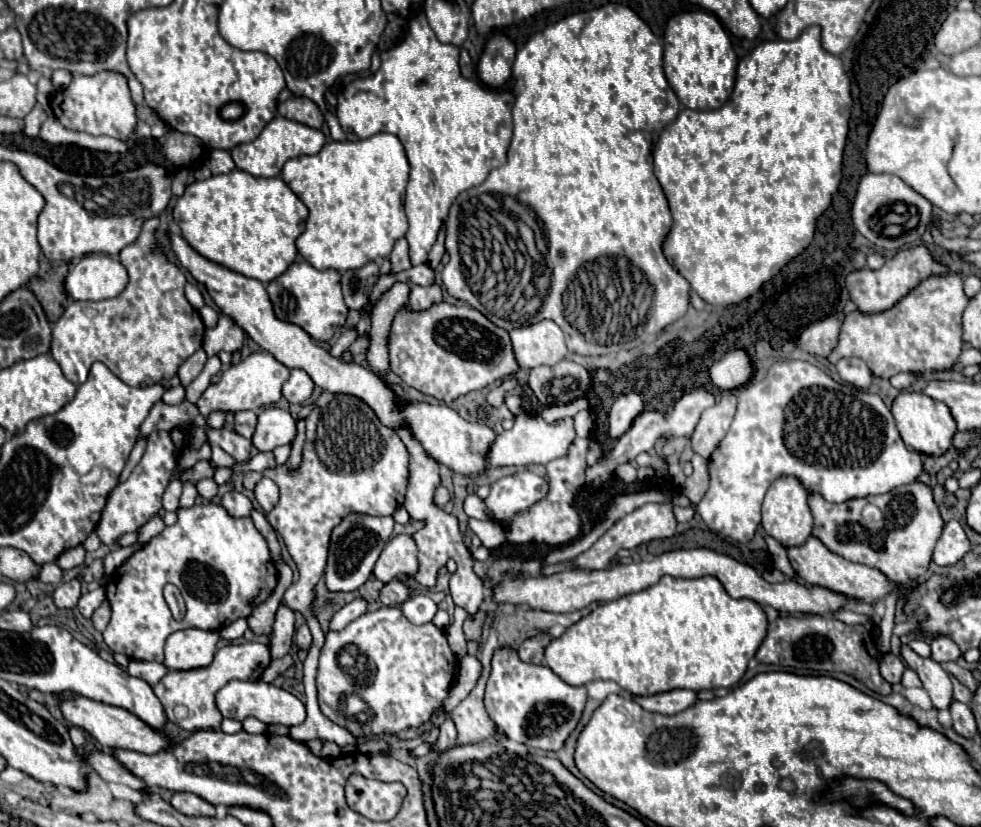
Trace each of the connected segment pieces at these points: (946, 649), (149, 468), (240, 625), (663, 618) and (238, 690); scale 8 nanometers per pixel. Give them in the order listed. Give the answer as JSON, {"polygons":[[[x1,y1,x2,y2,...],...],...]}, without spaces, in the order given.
{"polygons":[[[946,636,932,640,930,648,932,648,932,660,936,660,936,662,952,662,962,656,962,650,956,646,956,642,952,642]],[[154,430,146,438,146,450,144,450,142,460,136,464,130,478,126,482,118,484,106,500,102,518,96,526,96,534,102,540,102,544,114,546,120,536,124,536,128,532,136,532,142,524,146,524,152,516,156,516,158,510,162,508,162,494,174,476,178,476,182,482,198,484,200,480,212,478,212,474,214,474,214,468,208,460,200,460,192,468,186,468,186,470,178,468,178,460,180,460,180,448,174,446,168,430]],[[240,618,240,620,232,622,230,626,222,628,222,630,220,630,220,638,222,638,222,640,228,640,228,642,232,642,232,640,238,640,238,638,242,638,242,636,244,636,246,628,248,628,246,620,244,620,244,618]],[[664,576,660,578,658,584,646,588,646,590,640,590,640,592,634,592,634,594,628,594,628,596,622,596,618,600,612,600,612,602,606,602,602,606,598,606,596,610,592,610,588,616,584,616,580,622,576,622,574,626,570,626,560,638,552,640,546,650,544,650,544,660,546,660,546,666,556,672,564,682,568,682,570,686,584,686,592,680,614,680,620,688,628,690,632,696,654,696,654,694,662,694,662,692,670,692,670,690,676,690,676,688,692,688,692,690,712,690,712,688,732,688,746,672,746,666,748,666,748,660,756,654,758,646,762,644,766,636,766,614,762,610,760,604,752,602,752,600,734,600,726,594,724,586,712,578,712,576,704,576,704,578,696,578,696,580,688,580,688,578,672,578,672,576]],[[232,680,228,682,218,694,216,694,216,706,226,718,234,720,244,720,248,716,254,716,262,720,264,724,284,724,288,728,300,726,306,720,306,706,302,700,298,700,294,694,268,684,268,682,242,682,242,680]]]}

